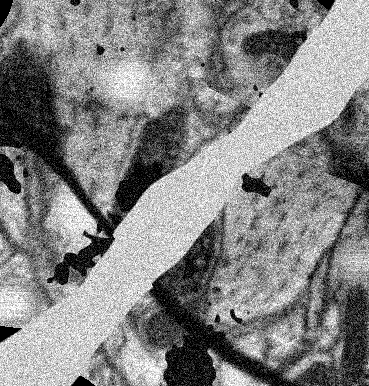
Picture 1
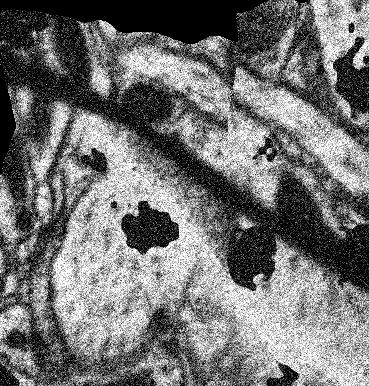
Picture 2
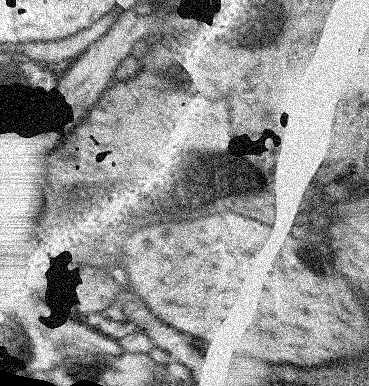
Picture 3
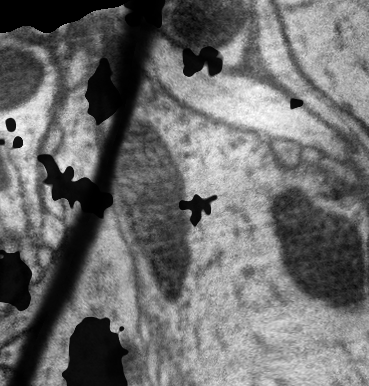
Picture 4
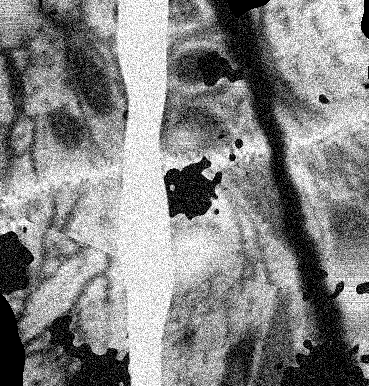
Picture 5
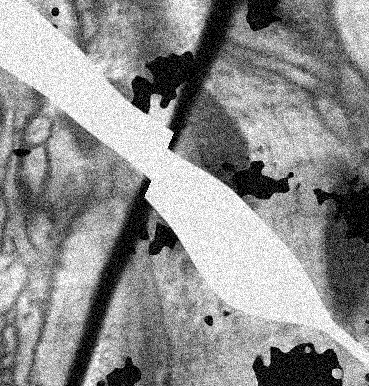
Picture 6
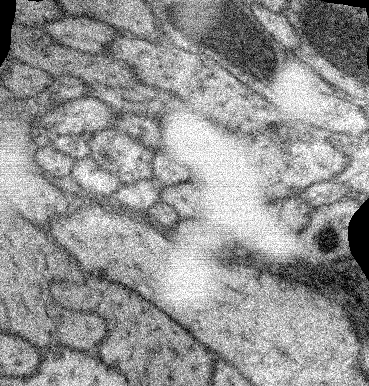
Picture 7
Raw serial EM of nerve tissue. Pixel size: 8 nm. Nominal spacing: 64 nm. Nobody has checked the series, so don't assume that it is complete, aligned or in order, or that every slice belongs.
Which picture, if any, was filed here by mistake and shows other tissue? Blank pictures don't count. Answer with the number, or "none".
7

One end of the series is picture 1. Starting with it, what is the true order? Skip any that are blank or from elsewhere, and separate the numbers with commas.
1, 2, 3, 4, 5, 6

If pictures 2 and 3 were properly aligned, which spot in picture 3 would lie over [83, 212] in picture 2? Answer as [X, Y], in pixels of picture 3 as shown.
[164, 308]

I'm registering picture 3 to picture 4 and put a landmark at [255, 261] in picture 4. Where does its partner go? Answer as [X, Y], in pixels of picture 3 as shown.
[242, 69]

